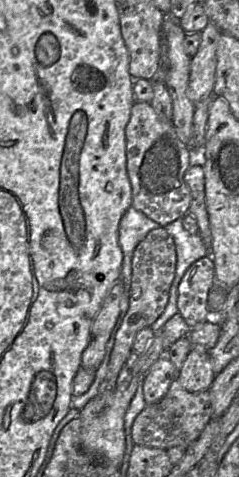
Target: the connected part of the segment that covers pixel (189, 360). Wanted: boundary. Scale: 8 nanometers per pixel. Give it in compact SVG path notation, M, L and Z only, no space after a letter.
M192 347L178 370L177 381L185 390L196 393L208 391L215 376L208 351Z

